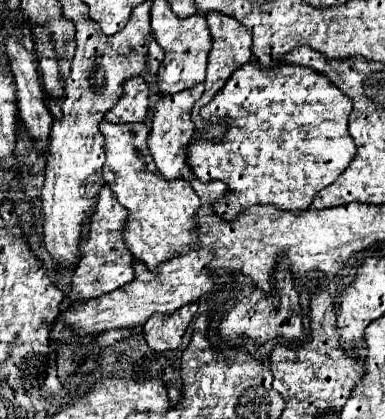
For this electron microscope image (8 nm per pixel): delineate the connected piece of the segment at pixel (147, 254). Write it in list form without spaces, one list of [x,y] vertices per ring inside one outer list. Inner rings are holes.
[[[102,121],[100,133],[106,137],[104,181],[116,195],[118,203],[128,209],[122,237],[134,259],[146,263],[146,267],[156,267],[164,263],[164,259],[196,247],[198,239],[194,229],[194,211],[200,207],[200,197],[186,179],[168,181],[160,175],[160,171],[156,171],[154,159],[146,145],[146,137],[150,133],[148,125],[112,125]]]

